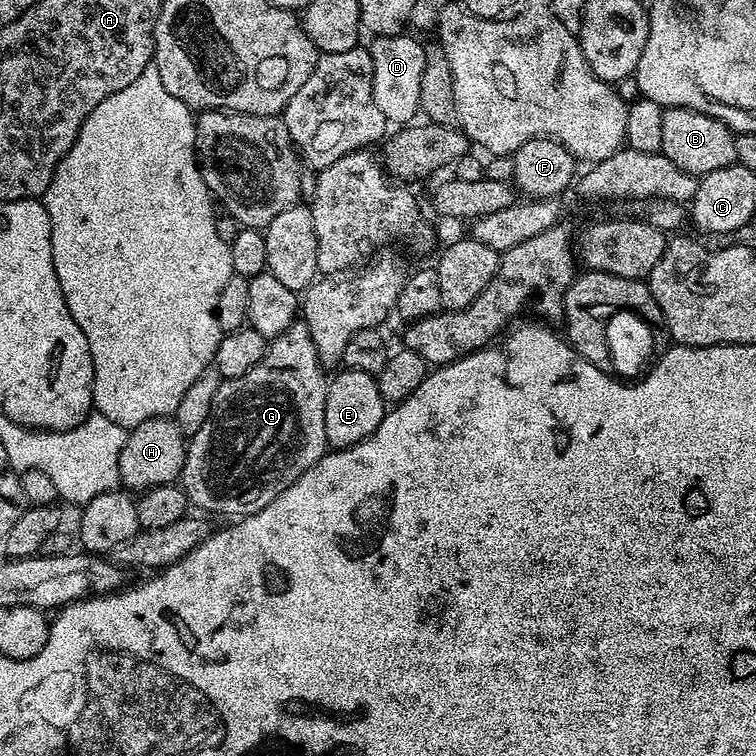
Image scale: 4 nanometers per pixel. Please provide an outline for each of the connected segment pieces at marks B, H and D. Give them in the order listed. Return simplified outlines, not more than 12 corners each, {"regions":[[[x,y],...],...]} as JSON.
{"regions":[[[664,108],[660,152],[699,178],[736,163],[737,133]],[[154,416],[128,432],[120,484],[139,494],[183,477],[186,437]],[[376,36],[374,102],[392,126],[420,112],[424,44]]]}

